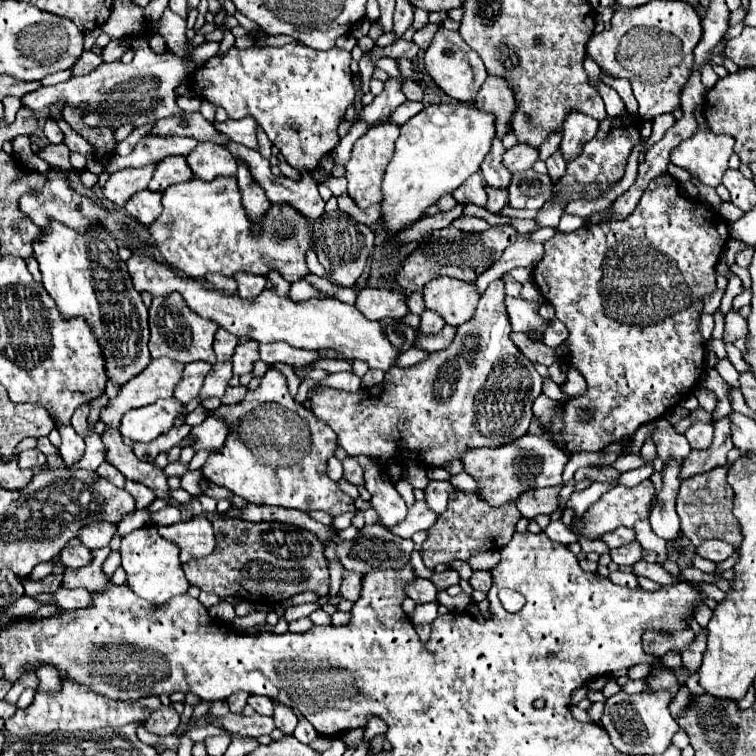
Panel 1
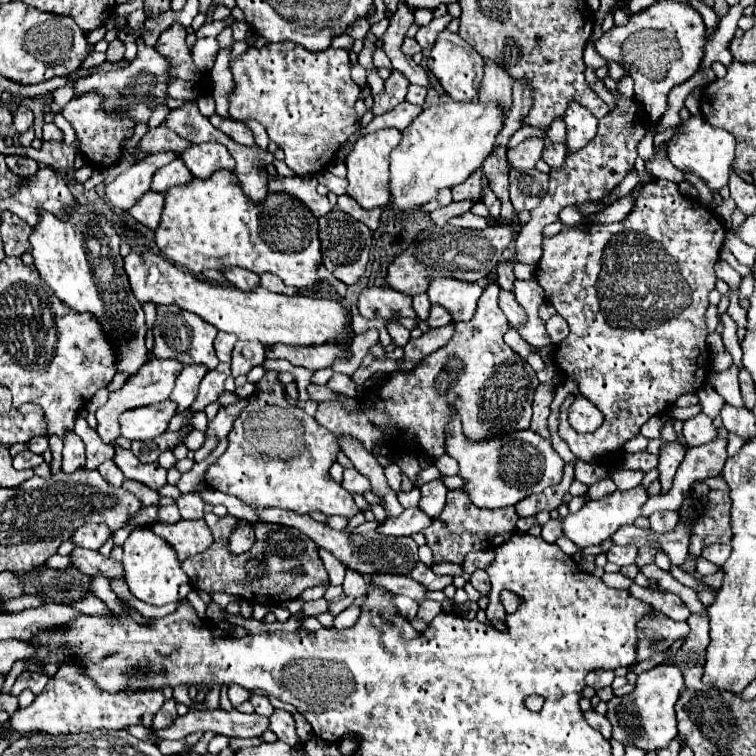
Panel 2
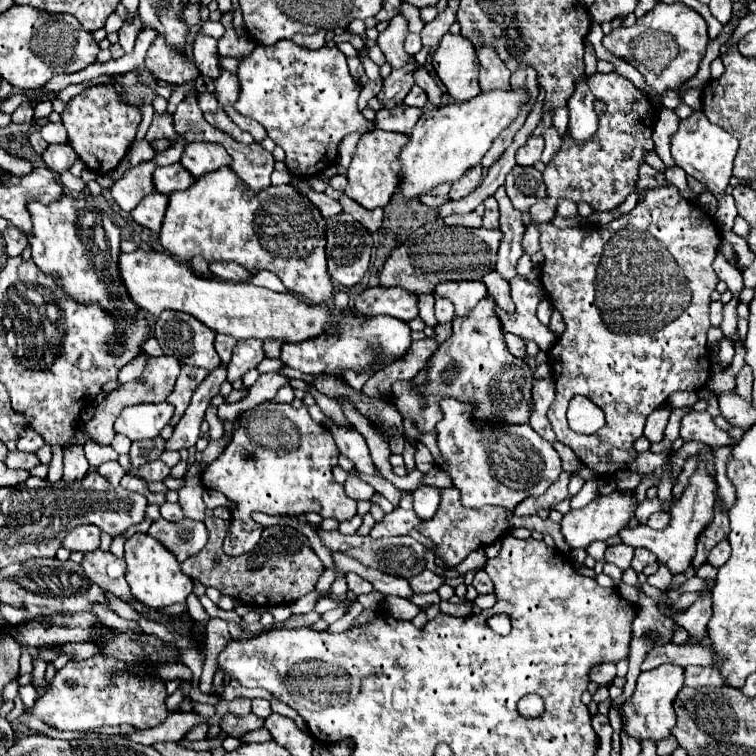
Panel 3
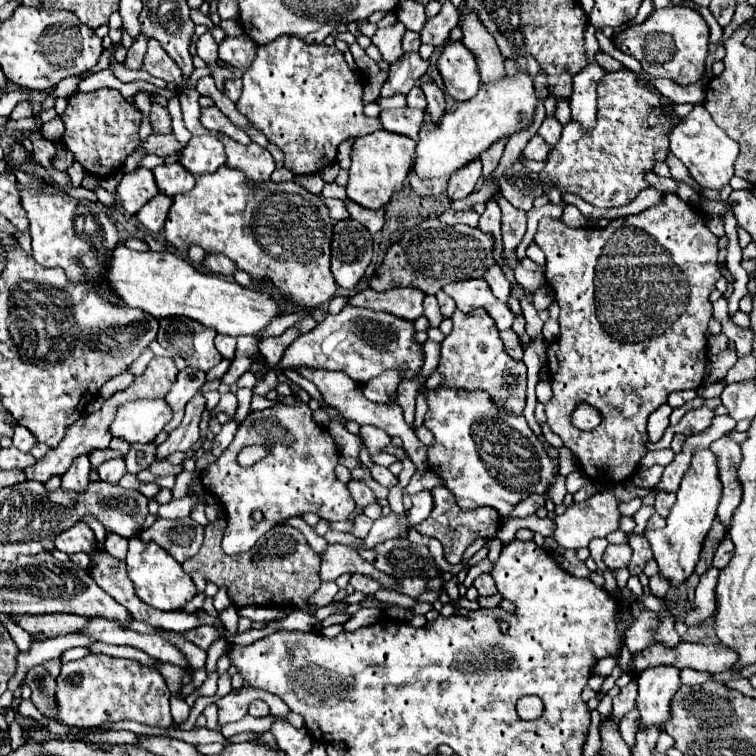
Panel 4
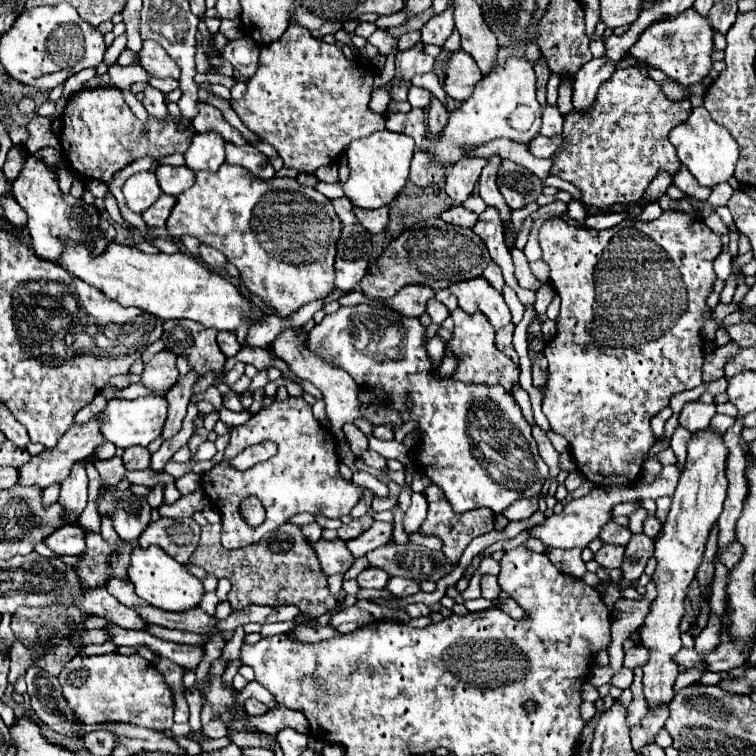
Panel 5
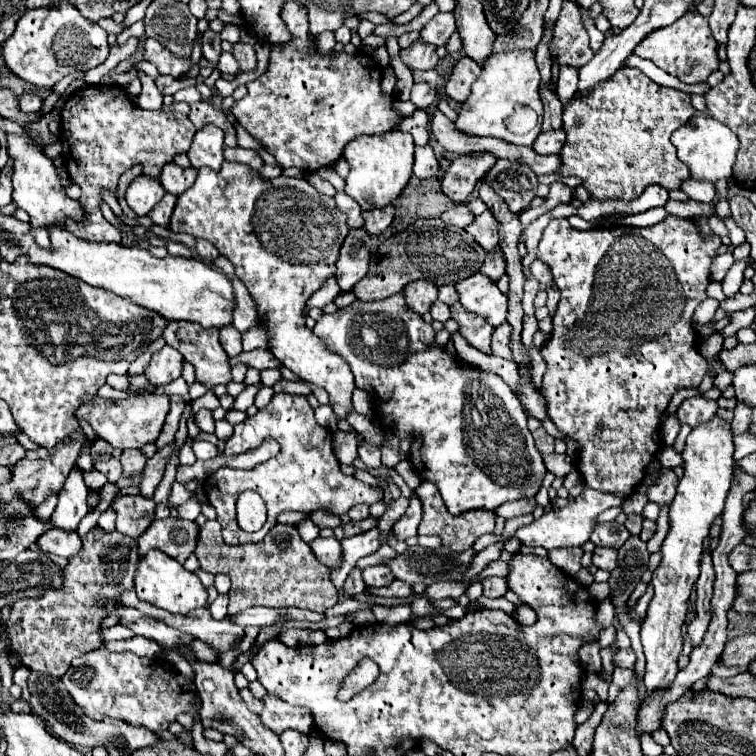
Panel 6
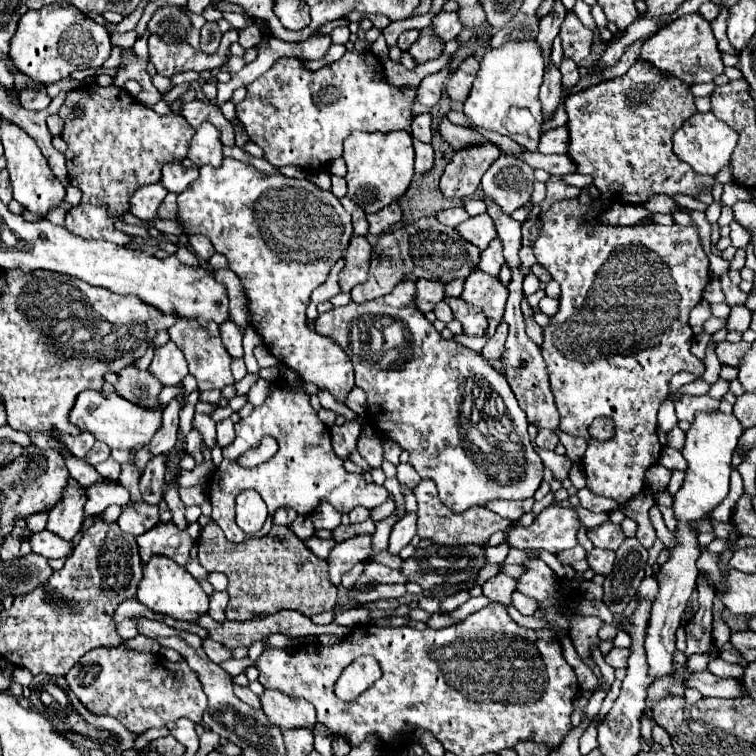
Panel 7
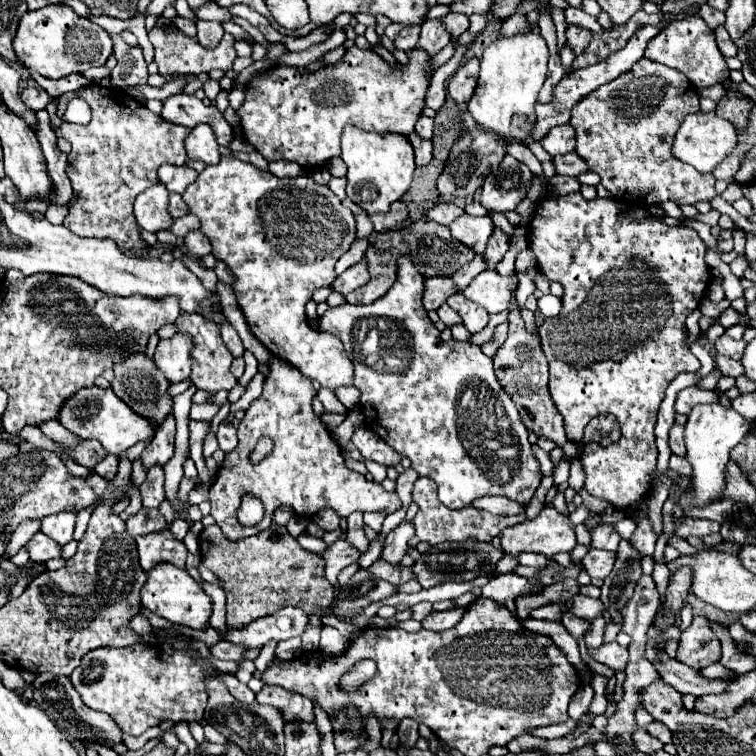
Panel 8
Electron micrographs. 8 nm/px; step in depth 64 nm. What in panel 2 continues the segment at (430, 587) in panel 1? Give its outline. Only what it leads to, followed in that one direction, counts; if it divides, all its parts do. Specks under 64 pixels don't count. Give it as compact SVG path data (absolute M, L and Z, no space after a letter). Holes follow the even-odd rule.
M384 574L384 576L372 576L372 582L376 582L378 586L388 588L394 594L402 594L408 596L416 602L424 602L428 588L424 584L418 584L416 580L412 580L410 576L398 576L398 574Z

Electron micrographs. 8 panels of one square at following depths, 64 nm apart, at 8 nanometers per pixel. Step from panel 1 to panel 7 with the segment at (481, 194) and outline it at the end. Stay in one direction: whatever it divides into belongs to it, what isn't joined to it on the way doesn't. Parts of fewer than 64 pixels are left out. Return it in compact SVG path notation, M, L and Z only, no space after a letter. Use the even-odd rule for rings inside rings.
M494 144L470 146L454 154L440 178L440 190L446 198L466 198L480 186L482 174L498 160L500 152Z

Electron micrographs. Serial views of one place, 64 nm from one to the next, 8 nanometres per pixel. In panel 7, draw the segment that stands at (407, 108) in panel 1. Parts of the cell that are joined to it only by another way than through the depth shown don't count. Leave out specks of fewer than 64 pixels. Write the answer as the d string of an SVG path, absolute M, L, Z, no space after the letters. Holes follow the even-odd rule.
M418 114L418 116L414 116L410 128L412 128L410 134L416 140L422 140L422 142L430 142L432 140L432 118L430 118L430 114Z

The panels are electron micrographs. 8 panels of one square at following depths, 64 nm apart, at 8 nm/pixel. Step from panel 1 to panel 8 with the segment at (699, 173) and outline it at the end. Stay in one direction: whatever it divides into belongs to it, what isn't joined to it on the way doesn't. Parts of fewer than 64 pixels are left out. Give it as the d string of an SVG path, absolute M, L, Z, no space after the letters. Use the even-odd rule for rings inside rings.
M696 112L696 114L688 114L684 118L682 126L678 128L678 132L674 136L674 144L672 144L672 154L680 162L694 166L698 172L708 174L722 160L726 160L726 156L734 150L736 142L738 142L738 134L728 120L716 116L716 112Z

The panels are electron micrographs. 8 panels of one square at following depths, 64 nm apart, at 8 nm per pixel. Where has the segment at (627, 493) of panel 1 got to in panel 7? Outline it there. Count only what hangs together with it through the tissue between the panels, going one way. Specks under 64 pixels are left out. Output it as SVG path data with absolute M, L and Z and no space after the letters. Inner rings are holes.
M588 488L578 490L578 498L580 498L580 506L590 512L612 512L612 510L620 508L620 504L616 500L606 498L606 496L598 496L598 494L590 492ZM548 506L530 526L512 528L508 532L508 544L512 548L544 548L552 554L568 550L578 544L578 530L582 522L578 518L578 506Z

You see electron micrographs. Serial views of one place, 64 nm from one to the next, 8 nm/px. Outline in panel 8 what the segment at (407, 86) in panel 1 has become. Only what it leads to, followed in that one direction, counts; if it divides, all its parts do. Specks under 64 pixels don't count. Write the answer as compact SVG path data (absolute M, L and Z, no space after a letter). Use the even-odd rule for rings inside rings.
M460 46L456 48L454 56L450 58L450 62L446 62L444 66L440 66L432 76L430 76L430 84L428 84L428 92L426 92L426 106L432 110L438 110L444 104L446 98L446 80L456 72L456 68L460 66L460 60L464 56L468 46Z

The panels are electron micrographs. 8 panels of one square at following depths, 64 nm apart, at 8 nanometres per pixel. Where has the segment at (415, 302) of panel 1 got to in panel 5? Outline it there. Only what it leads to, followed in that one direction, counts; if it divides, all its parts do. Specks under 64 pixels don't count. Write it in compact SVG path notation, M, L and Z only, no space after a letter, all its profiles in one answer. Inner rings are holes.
M430 298L430 302L428 302L426 306L428 306L426 312L430 314L430 318L432 318L434 324L442 324L442 322L448 318L448 310L446 310L446 306L440 304L436 298Z

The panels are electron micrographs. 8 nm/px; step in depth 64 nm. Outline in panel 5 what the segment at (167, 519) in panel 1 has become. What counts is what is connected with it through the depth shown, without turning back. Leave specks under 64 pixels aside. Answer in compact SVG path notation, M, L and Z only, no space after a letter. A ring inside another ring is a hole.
M198 488L192 494L182 496L180 500L176 500L170 506L168 504L162 504L158 508L158 512L160 512L160 516L166 516L166 518L188 518L194 512L198 512L198 510L204 508L204 500L206 500L206 496L204 496L202 488Z

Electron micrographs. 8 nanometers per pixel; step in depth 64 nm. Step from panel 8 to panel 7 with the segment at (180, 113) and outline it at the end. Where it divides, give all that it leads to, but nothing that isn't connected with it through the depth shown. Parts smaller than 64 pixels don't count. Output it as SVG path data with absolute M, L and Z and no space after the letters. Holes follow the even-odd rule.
M176 100L172 106L172 112L182 114L194 128L198 128L202 122L210 122L220 130L220 138L224 146L234 146L234 130L232 124L224 118L224 114L220 112L220 108L216 104L210 102L202 102L202 100L194 100L188 104L182 104L180 100Z

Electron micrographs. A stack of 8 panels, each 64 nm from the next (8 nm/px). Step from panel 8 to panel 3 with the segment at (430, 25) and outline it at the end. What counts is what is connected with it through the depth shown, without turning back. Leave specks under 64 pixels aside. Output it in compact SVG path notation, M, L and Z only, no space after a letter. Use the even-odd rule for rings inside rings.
M410 60L410 64L406 64L404 68L390 72L390 76L384 80L382 92L376 96L384 104L384 108L392 108L406 98L408 90L414 84L414 78L412 78L414 68L418 68L418 64L414 60Z

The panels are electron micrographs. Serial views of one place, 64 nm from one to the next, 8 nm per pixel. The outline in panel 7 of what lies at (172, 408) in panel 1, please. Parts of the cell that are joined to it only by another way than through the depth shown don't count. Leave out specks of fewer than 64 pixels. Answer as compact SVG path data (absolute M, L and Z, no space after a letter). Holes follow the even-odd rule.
M166 386L160 392L160 406L144 408L130 400L124 400L118 394L102 394L102 392L86 390L86 392L78 394L78 400L70 412L70 422L76 424L82 432L86 432L86 430L92 432L96 436L96 440L108 444L110 448L120 448L120 450L142 448L146 444L150 444L152 436L162 426L162 408L176 396L178 396L178 388Z

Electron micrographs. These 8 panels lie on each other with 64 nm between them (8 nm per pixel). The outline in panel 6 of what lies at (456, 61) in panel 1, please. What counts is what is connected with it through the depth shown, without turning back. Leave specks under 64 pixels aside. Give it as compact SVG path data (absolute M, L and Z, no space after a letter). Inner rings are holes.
M462 56L454 68L452 74L446 82L446 96L456 100L456 102L464 102L470 96L470 86L474 84L474 80L480 76L480 64L476 64L472 58Z

